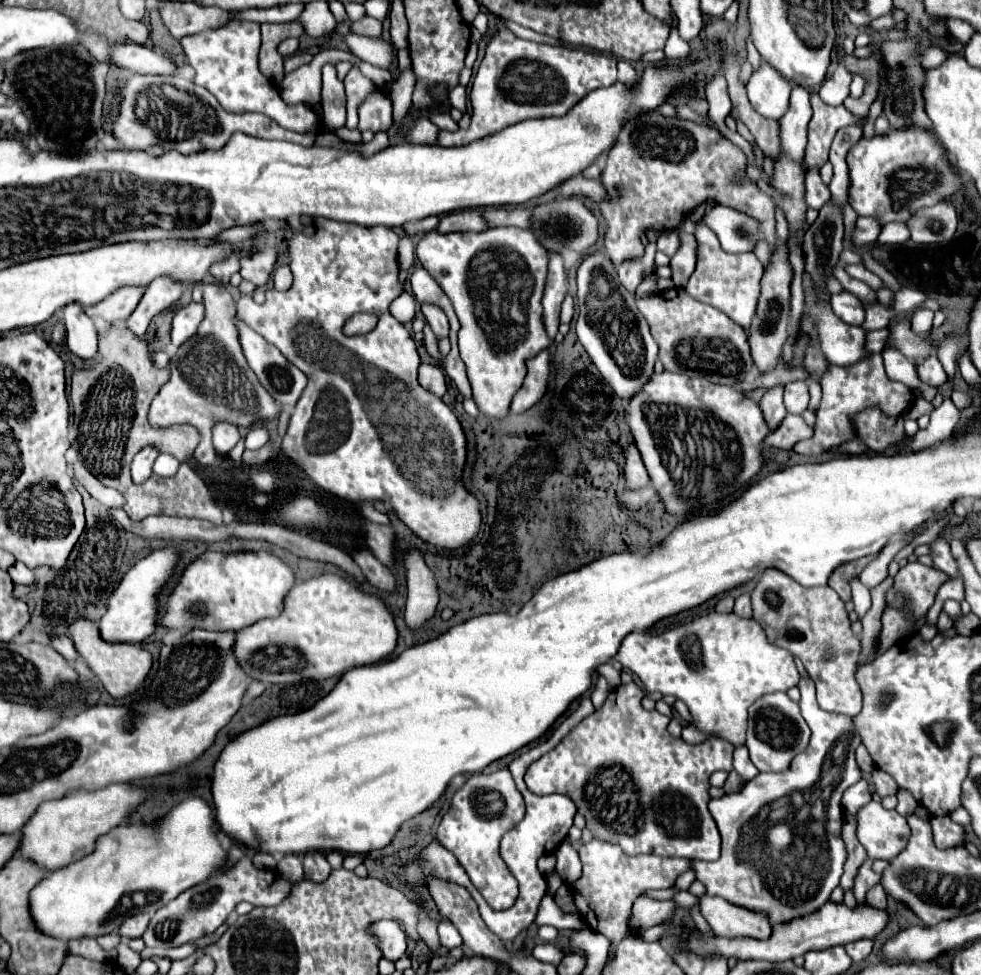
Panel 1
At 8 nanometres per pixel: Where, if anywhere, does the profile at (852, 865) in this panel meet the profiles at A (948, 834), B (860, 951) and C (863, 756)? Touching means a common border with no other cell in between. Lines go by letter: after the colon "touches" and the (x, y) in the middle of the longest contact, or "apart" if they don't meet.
A: apart
B: apart
C: apart

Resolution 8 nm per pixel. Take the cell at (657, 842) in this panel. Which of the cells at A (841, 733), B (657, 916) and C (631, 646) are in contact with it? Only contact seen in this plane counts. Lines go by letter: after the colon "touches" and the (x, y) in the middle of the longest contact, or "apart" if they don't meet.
A: touches (719, 833)
B: apart
C: touches (725, 740)

